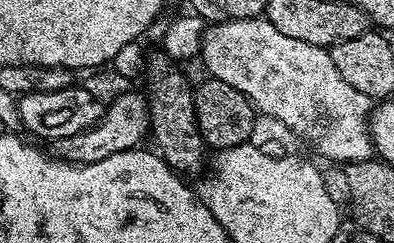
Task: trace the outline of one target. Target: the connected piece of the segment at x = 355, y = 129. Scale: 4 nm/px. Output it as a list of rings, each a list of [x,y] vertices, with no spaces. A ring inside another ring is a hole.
[[[264,17],[229,19],[206,30],[199,59],[205,62],[212,78],[239,89],[260,114],[270,115],[306,139],[323,158],[334,159],[340,165],[374,158],[371,100],[343,81],[326,48],[295,41],[295,37],[279,33]]]

